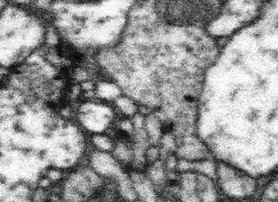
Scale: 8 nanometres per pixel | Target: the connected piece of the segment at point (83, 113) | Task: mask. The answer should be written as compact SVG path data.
M81 98L73 109L73 121L88 133L103 133L108 126L116 125L114 105Z

